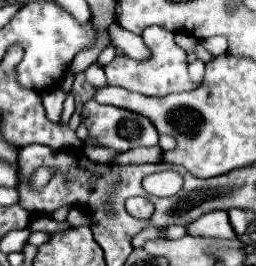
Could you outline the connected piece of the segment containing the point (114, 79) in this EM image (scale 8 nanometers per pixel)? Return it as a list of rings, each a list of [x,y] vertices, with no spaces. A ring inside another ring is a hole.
[[[149,26],[141,34],[145,46],[151,50],[151,58],[147,60],[133,60],[127,56],[115,56],[113,62],[105,66],[107,82],[111,86],[121,86],[129,92],[139,92],[143,96],[169,96],[175,92],[189,92],[195,90],[189,70],[187,70],[187,54],[173,42],[173,34],[163,30],[161,26]]]

